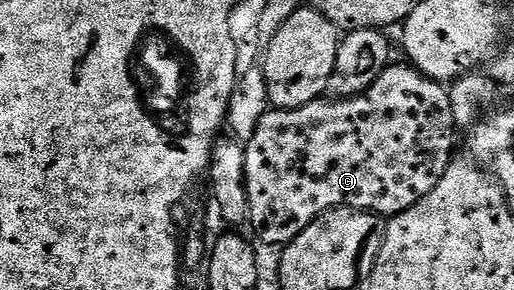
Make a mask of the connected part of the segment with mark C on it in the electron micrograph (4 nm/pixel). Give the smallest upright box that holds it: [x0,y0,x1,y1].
[244,66,456,248]

